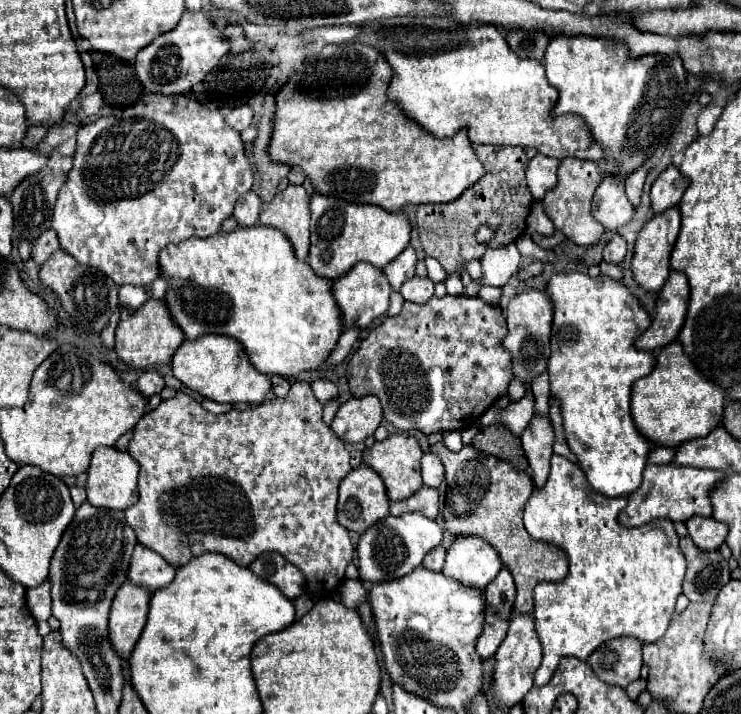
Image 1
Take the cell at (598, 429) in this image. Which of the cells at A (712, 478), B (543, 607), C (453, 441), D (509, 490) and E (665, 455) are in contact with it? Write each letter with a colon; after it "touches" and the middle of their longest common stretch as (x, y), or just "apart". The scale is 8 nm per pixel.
A: touches (641, 481)
B: touches (593, 490)
C: apart
D: apart
E: touches (648, 454)

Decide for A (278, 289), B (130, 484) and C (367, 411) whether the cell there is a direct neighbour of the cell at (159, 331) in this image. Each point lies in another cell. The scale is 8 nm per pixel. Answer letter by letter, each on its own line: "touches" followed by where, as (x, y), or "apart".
A: touches (172, 318)
B: apart
C: apart

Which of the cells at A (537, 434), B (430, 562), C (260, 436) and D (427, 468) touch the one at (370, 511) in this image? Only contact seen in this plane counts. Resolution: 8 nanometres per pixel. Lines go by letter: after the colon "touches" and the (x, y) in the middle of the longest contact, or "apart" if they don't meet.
A: apart
B: apart
C: touches (337, 503)
D: apart

